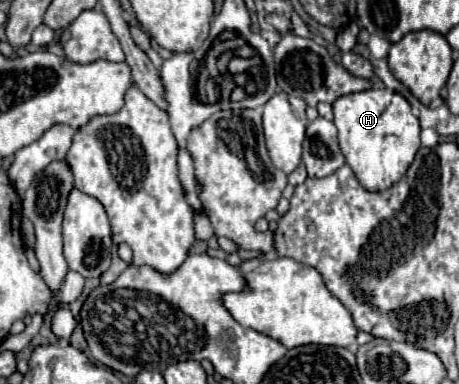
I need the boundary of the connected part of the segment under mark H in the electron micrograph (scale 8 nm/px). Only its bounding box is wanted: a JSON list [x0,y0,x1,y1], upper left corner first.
[333,88,419,192]

